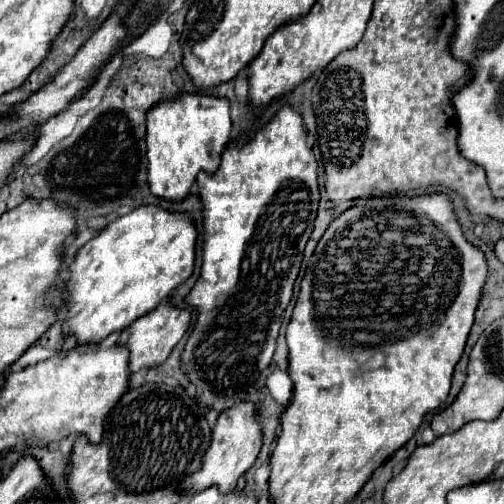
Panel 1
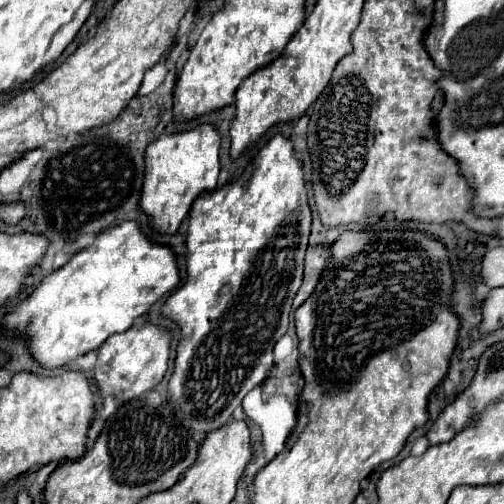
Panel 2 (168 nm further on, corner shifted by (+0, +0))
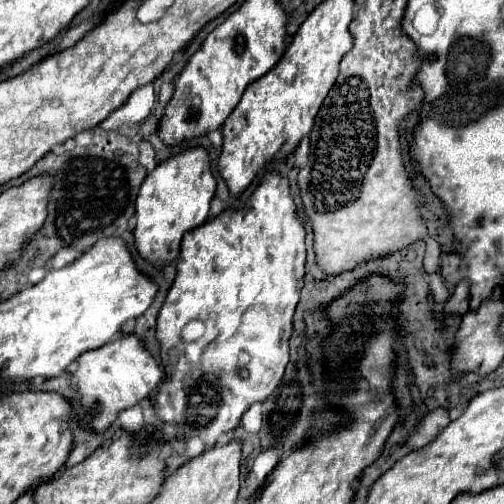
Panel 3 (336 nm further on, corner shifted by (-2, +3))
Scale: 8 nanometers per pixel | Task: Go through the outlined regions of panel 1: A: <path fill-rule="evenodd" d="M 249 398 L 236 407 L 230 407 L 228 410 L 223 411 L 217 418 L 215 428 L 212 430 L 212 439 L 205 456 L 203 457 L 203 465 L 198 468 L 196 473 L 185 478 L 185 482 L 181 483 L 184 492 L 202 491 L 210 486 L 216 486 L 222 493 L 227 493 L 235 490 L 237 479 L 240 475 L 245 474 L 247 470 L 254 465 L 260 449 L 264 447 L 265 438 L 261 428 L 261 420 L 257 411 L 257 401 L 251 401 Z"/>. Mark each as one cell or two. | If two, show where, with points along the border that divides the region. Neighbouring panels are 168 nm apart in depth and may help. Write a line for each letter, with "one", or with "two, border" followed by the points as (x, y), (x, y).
A: one

